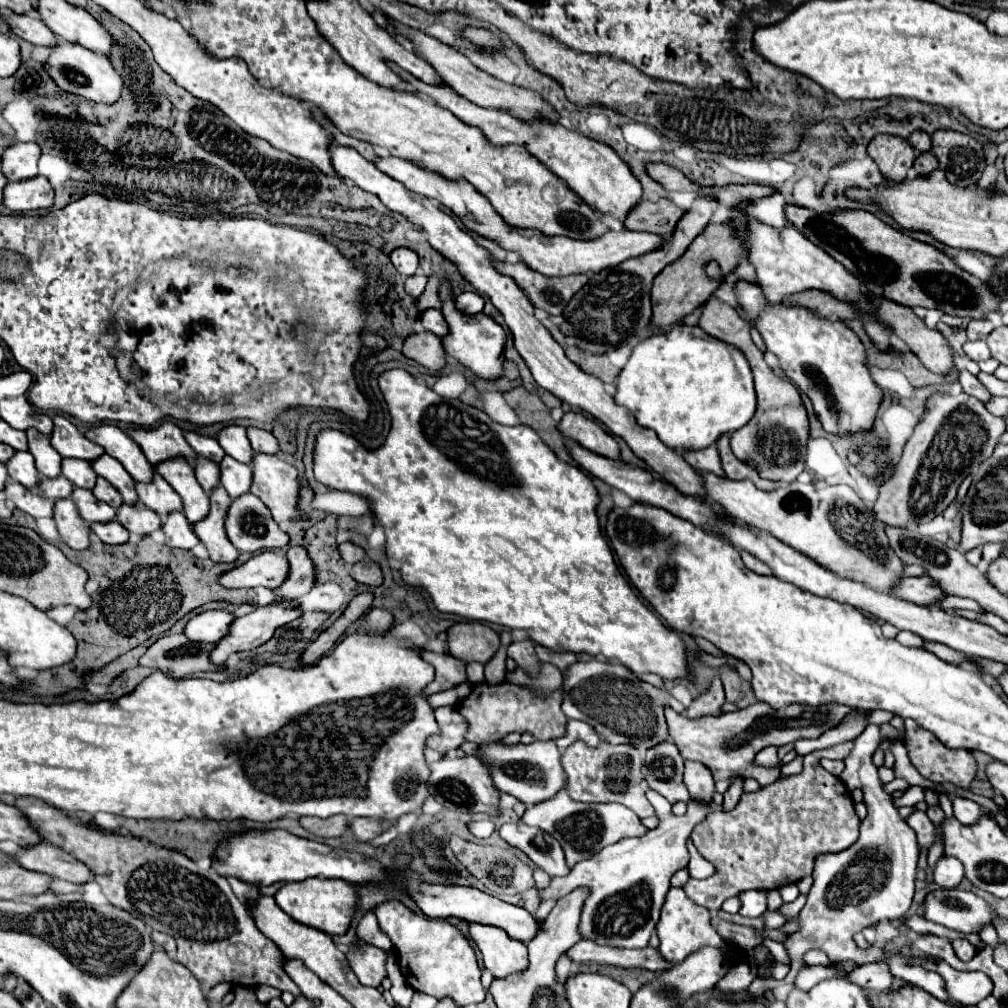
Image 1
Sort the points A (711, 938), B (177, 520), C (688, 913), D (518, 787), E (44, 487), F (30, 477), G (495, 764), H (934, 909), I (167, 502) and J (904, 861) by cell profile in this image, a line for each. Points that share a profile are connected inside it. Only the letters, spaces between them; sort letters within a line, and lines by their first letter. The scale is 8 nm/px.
A C
B
D G
E
F
H
I
J

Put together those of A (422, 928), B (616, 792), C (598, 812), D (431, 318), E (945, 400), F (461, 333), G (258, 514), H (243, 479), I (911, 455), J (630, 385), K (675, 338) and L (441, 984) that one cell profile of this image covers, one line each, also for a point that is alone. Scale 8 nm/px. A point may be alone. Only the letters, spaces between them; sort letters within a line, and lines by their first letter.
A L
B
C
D
E I
F
G
H
J K

